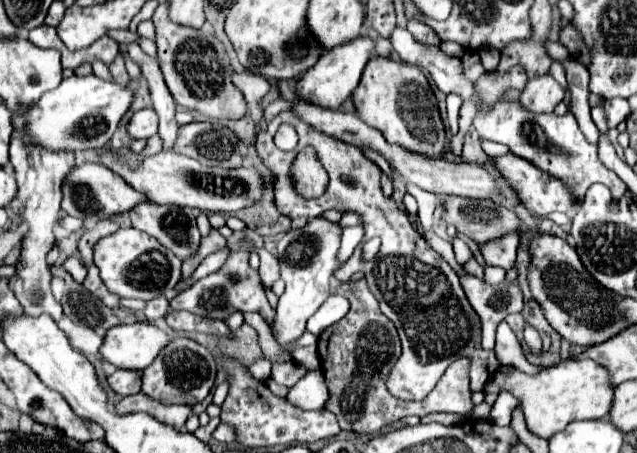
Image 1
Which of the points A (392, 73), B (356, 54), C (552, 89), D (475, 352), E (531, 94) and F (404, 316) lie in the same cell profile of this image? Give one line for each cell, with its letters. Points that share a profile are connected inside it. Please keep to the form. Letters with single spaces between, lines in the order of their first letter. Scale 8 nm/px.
A
B
C E
D F

